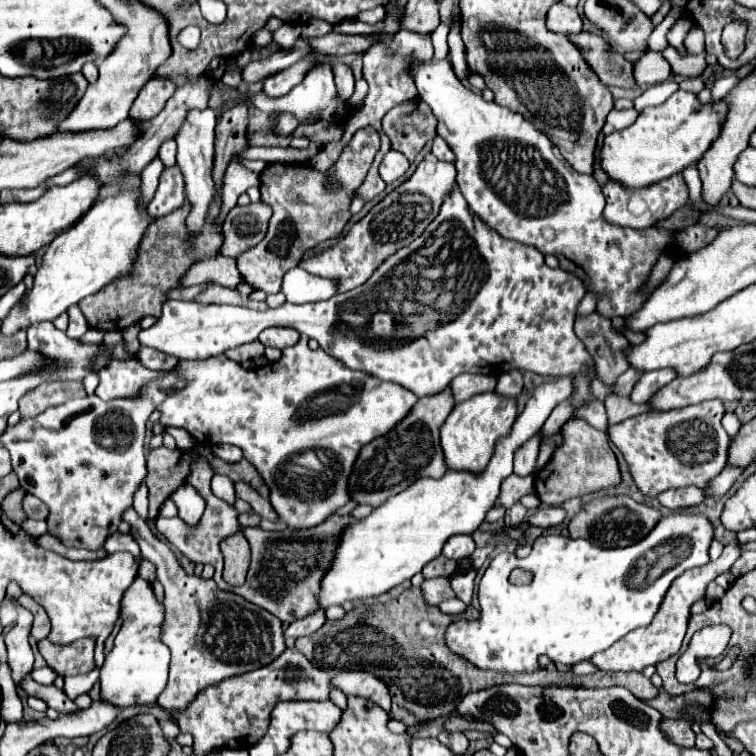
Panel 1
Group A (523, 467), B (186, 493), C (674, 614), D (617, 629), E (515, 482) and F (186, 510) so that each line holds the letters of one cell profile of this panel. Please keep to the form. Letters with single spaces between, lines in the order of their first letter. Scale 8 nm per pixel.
A
B F
C
D
E

